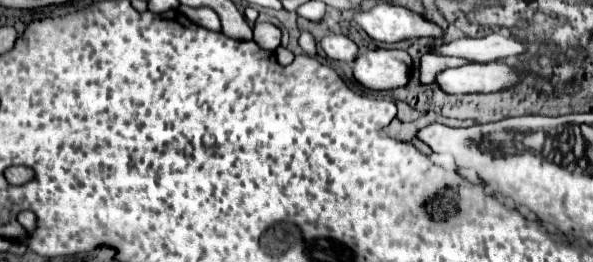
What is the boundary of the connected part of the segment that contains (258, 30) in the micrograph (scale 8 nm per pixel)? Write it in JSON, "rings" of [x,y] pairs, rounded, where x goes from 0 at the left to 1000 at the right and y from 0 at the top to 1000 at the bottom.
{"rings":[[[430,88],[427,95],[427,156],[444,187],[464,195],[474,156],[474,118],[457,88]]]}

